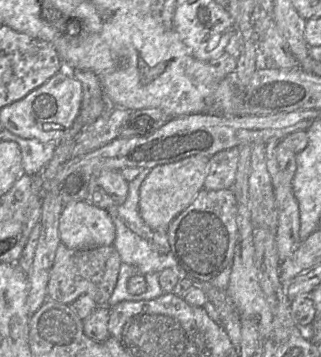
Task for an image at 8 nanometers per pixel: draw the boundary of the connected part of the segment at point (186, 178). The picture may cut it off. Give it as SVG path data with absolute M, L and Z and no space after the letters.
M195 155L183 160L155 166L139 190L138 209L143 221L153 230L166 231L171 221L188 207L204 188L210 157Z

